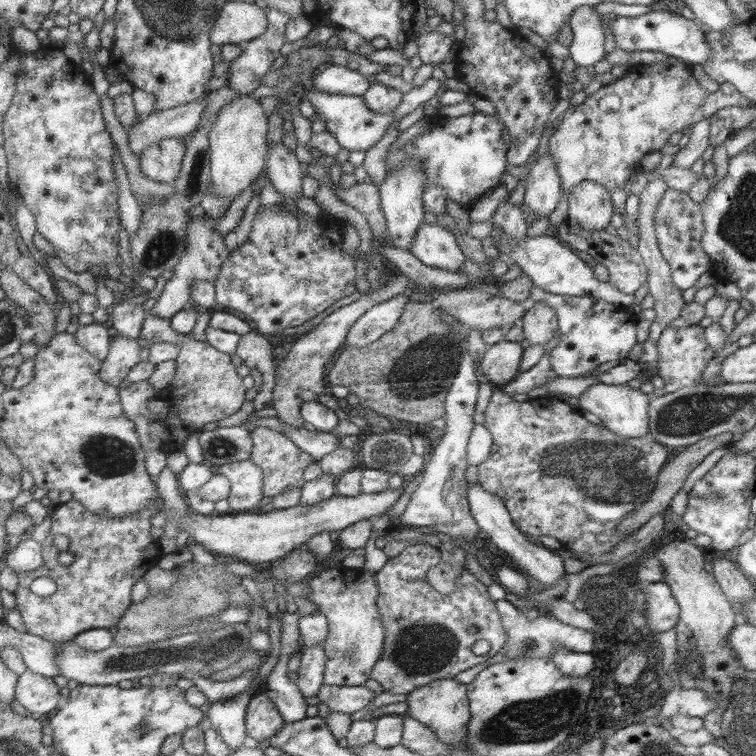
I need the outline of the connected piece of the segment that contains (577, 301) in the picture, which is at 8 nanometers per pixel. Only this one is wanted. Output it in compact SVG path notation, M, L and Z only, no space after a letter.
M534 285L529 290L527 302L545 303L545 306L549 306L556 314L559 341L548 352L548 358L551 371L559 378L587 376L600 364L624 360L636 344L636 319L623 308L623 305L605 303L591 296L549 294Z

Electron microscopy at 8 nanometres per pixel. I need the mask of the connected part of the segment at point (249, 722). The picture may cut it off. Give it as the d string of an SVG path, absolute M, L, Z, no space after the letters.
M260 691L250 698L244 717L246 736L257 742L267 741L284 726L275 706Z

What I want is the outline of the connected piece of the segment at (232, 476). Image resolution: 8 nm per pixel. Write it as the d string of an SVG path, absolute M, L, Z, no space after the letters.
M249 459L221 464L214 468L230 482L230 492L226 498L230 512L255 511L261 497L263 472Z

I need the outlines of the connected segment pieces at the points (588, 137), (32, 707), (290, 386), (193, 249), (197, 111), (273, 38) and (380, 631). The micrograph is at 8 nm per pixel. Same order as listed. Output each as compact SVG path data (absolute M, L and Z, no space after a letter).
M674 56L661 62L645 65L629 64L622 77L603 85L594 94L587 95L571 113L564 114L554 123L553 133L548 138L548 151L555 161L557 175L561 179L561 194L568 194L571 187L581 181L593 181L609 192L621 188L629 175L640 170L640 160L646 152L659 151L671 134L689 124L708 119L717 110L728 106L744 106L748 101L732 84L724 83L717 91L707 93L697 85L692 75L691 64Z
M27 669L17 677L14 699L33 716L44 716L56 708L59 698L59 688L51 677Z
M402 273L389 274L387 284L383 284L369 295L361 294L361 297L355 302L341 306L330 314L324 315L322 321L316 326L312 327L308 332L299 334L291 342L292 347L289 348L287 355L275 369L275 384L273 385L271 396L272 408L277 411L275 414L277 420L283 422L285 426L295 426L295 428L307 426L303 422L303 417L299 415L299 406L303 404L303 401L297 397L297 394L301 390L310 390L317 395L325 397L328 393L326 382L323 380L325 364L331 358L334 358L333 355L337 352L337 348L341 347L341 344L346 340L351 325L371 306L384 302L397 294L407 294L411 289L411 282Z
M211 217L205 220L196 220L193 218L189 224L187 232L187 247L183 256L177 262L177 265L171 270L173 276L166 281L163 286L161 296L157 298L155 305L147 311L148 314L153 314L157 318L167 318L170 320L171 316L179 312L183 305L190 299L190 285L197 281L214 282L216 274L218 274L220 265L225 261L229 250L223 245L223 237L221 237L217 230L214 229L215 220Z
M201 97L169 109L150 113L127 132L128 147L134 156L159 139L181 138L195 130L207 106L207 97Z
M266 8L265 32L241 45L241 52L227 68L229 76L225 87L243 95L257 89L259 78L269 70L279 56L279 48L285 42L285 25L289 18L281 12Z
M340 563L320 570L317 575L307 578L307 581L308 592L301 597L311 601L316 606L316 610L324 614L327 619L327 636L323 638L322 645L325 655L323 683L328 686L362 686L365 680L369 679L369 673L383 648L384 628L379 612L375 608L378 593L375 572L369 572L364 567L345 568Z

